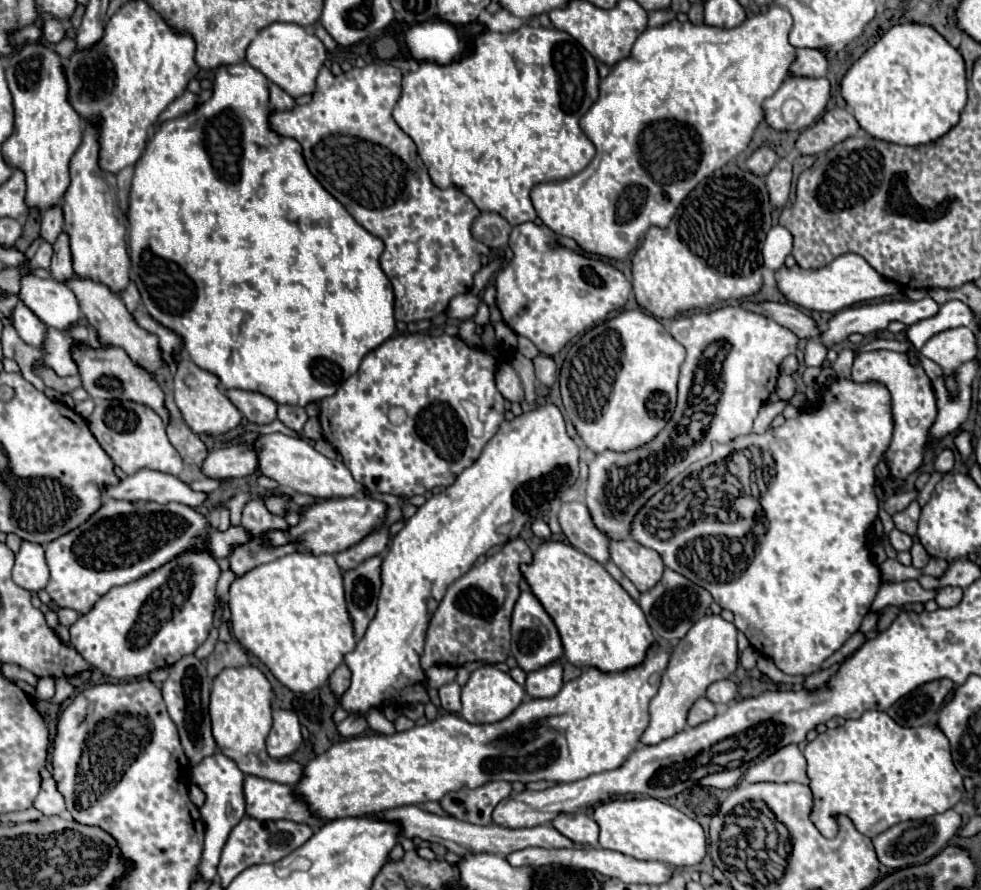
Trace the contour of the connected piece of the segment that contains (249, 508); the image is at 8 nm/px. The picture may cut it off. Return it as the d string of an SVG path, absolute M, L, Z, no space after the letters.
M250 500L246 504L246 508L242 510L242 526L254 536L270 528L288 528L286 520L282 516L272 514L262 500Z

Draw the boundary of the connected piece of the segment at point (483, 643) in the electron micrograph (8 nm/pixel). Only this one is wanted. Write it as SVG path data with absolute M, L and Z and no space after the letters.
M514 538L502 550L490 556L484 564L472 566L464 576L448 586L438 604L430 628L426 632L426 646L420 658L422 668L434 664L462 666L466 662L498 664L510 656L510 616L520 596L522 564L530 564L532 550L522 538Z

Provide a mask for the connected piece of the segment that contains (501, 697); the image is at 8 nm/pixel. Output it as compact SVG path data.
M480 666L470 674L470 680L462 688L462 718L472 724L486 724L504 720L524 698L524 688L516 684L510 674L498 670L496 666Z

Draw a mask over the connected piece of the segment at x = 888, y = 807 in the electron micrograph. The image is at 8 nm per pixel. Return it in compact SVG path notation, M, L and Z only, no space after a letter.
M864 712L860 718L846 720L834 730L818 734L804 748L804 758L808 762L806 774L810 780L810 790L814 794L814 806L810 820L826 838L838 834L838 816L852 820L854 828L868 838L874 838L894 824L908 820L924 820L942 814L962 800L964 778L954 768L950 756L950 742L936 724L924 724L918 728L902 728L886 712Z

